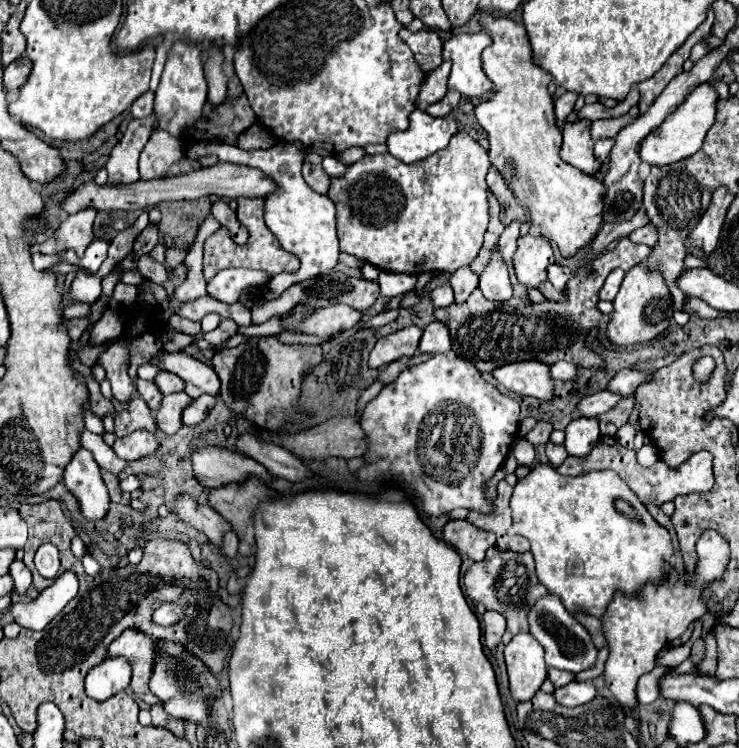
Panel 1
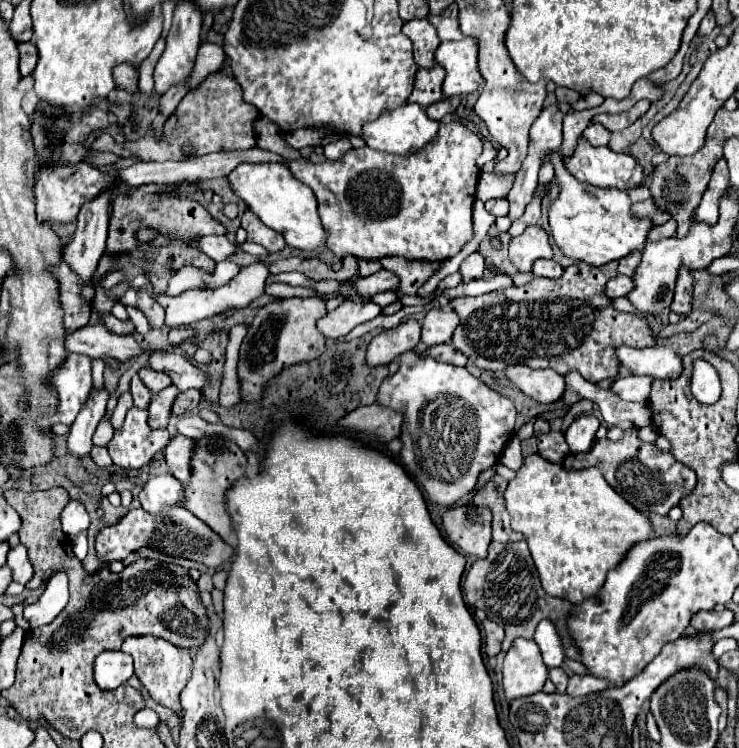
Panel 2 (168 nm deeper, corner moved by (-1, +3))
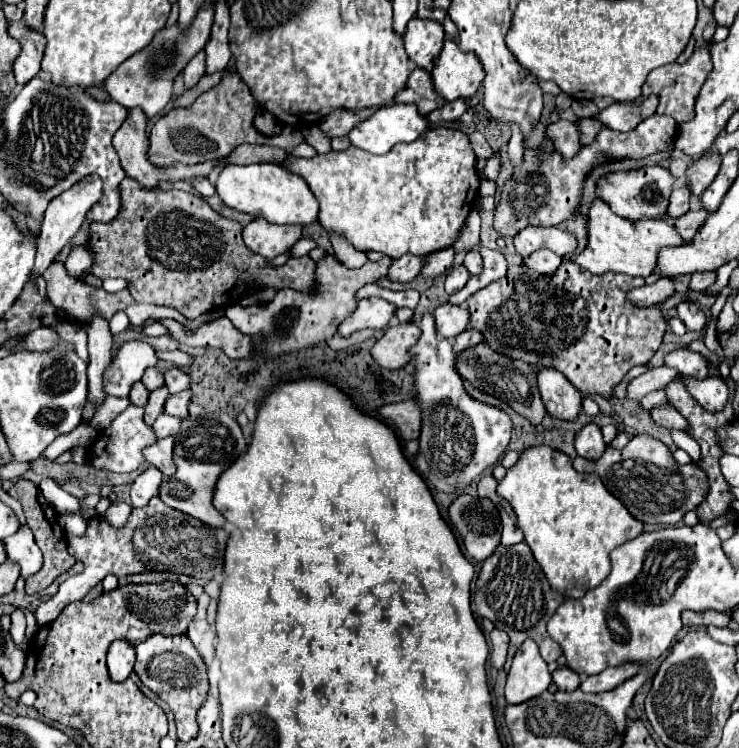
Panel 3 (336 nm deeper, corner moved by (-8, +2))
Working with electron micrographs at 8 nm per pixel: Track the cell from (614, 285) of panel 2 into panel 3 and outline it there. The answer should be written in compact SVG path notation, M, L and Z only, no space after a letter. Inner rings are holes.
M658 279L654 285L642 285L638 289L628 291L628 301L636 307L660 305L674 295L674 281L672 279Z

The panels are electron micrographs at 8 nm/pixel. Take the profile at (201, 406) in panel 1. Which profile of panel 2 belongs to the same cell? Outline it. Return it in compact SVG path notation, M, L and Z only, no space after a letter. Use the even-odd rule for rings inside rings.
M187 390L181 392L173 402L173 416L185 416L193 412L201 402L201 390Z

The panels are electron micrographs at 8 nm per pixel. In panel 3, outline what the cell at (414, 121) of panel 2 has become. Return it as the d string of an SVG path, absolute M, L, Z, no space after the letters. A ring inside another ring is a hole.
M392 103L390 107L380 107L374 115L370 115L364 121L358 121L352 127L352 133L348 133L348 139L352 145L356 145L358 149L364 149L368 153L374 155L384 155L388 153L396 143L410 143L414 139L418 139L428 127L426 117L422 117L416 109L416 105L402 105L402 103Z

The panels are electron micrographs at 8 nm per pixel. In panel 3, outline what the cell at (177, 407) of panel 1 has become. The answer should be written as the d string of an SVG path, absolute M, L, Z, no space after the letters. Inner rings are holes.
M160 387L160 389L156 389L156 391L150 393L148 405L144 407L144 423L152 425L152 423L156 421L156 417L158 417L158 415L162 413L162 409L164 409L166 399L168 399L168 389L166 389L166 387Z

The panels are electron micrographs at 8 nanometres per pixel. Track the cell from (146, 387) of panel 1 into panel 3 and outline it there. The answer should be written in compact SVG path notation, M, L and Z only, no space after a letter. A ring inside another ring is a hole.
M138 381L136 385L132 385L132 389L130 389L130 395L128 395L128 399L130 399L130 403L132 405L140 405L140 407L144 407L146 403L148 403L148 389Z

